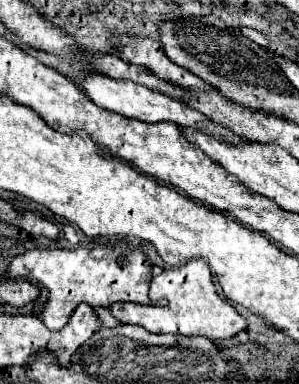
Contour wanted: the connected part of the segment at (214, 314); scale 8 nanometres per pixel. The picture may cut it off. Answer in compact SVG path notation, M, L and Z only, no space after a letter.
M196 259L176 269L166 269L150 283L152 305L114 303L112 315L122 323L142 325L150 333L174 333L174 335L202 335L208 339L230 339L246 329L246 319L226 301L220 299L212 283L212 273L206 261Z

